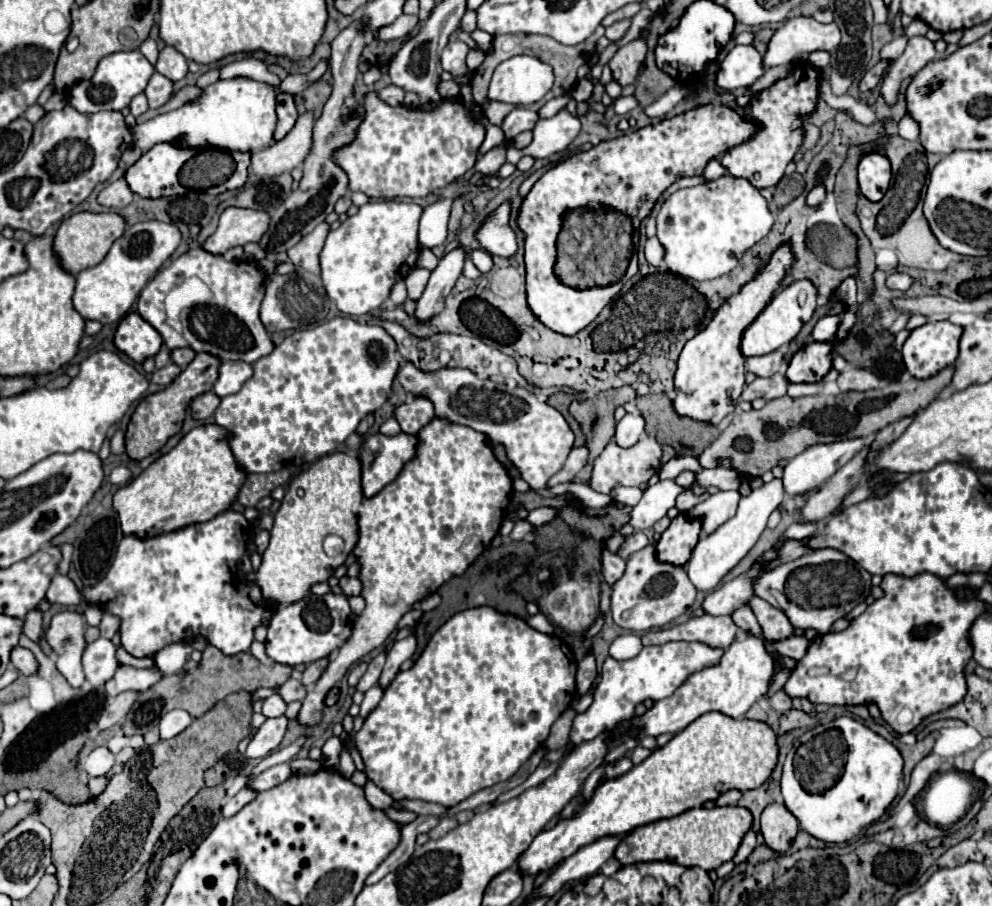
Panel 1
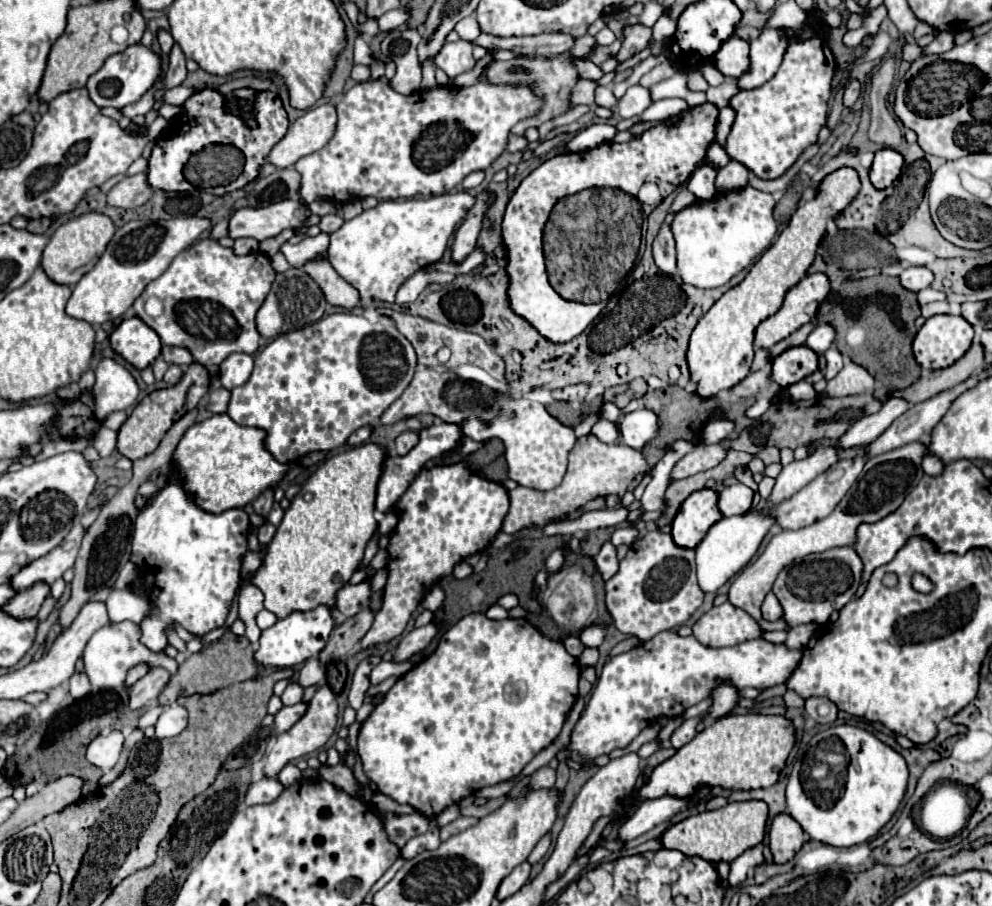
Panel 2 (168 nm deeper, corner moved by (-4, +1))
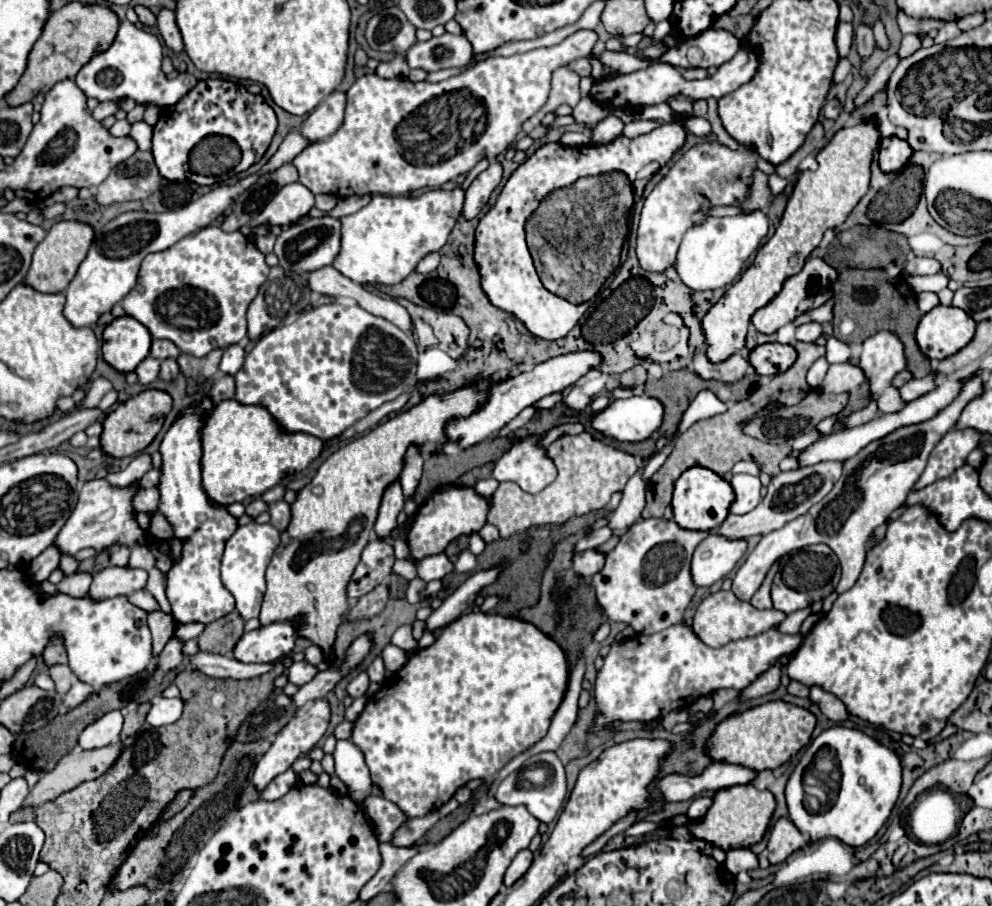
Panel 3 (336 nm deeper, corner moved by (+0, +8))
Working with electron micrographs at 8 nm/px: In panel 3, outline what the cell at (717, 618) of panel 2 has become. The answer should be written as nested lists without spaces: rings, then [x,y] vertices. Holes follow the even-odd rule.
[[[716,592],[716,594],[710,594],[708,598],[702,600],[702,604],[698,606],[696,614],[694,614],[694,622],[692,622],[692,630],[696,632],[696,636],[712,646],[712,648],[720,648],[732,640],[740,640],[740,638],[750,638],[750,636],[756,636],[756,634],[762,634],[774,626],[778,626],[782,620],[786,618],[784,612],[778,612],[778,610],[758,610],[754,608],[750,602],[742,602],[738,600],[732,592]]]

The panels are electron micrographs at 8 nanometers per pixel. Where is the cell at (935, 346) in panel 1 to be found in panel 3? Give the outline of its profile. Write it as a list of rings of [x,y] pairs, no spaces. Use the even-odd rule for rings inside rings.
[[[936,306],[922,316],[916,342],[922,354],[930,360],[942,360],[962,350],[974,336],[976,322],[954,306]]]

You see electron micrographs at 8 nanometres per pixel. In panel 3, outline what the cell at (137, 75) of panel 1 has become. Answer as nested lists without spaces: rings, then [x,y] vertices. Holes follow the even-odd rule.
[[[122,20],[112,46],[104,54],[94,56],[78,72],[76,84],[86,96],[96,98],[100,102],[132,98],[136,102],[150,102],[150,104],[156,104],[156,106],[172,106],[184,94],[188,94],[196,86],[198,80],[192,74],[180,74],[180,78],[168,80],[164,76],[160,64],[162,64],[162,44],[160,44],[160,40],[154,34],[136,28],[132,22]]]

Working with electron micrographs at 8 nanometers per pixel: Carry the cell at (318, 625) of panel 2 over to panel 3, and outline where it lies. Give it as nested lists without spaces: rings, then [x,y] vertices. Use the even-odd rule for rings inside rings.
[[[274,622],[260,626],[258,630],[252,630],[238,640],[234,656],[240,662],[276,662],[294,650],[296,638],[298,626],[294,622]]]

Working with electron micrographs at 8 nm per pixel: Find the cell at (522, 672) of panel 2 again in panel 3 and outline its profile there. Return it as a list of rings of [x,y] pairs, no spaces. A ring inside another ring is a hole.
[[[482,612],[462,614],[458,620],[454,620],[452,624],[448,624],[442,630],[442,634],[436,638],[436,642],[432,646],[428,646],[424,650],[418,650],[398,672],[394,672],[394,676],[390,680],[386,680],[382,684],[382,688],[376,692],[376,696],[372,696],[368,700],[364,712],[354,722],[352,742],[364,752],[366,766],[370,770],[372,782],[382,788],[384,798],[398,804],[408,818],[424,816],[432,810],[438,810],[442,804],[446,804],[454,796],[454,792],[458,788],[462,788],[466,782],[470,782],[474,778],[486,778],[486,776],[496,774],[514,756],[530,750],[536,742],[540,742],[546,736],[546,732],[550,728],[550,722],[552,722],[556,710],[562,704],[564,692],[568,688],[568,674],[570,674],[570,668],[568,668],[564,650],[550,636],[546,636],[542,630],[538,630],[534,624],[524,622],[520,618],[498,616],[498,614],[482,614]]]

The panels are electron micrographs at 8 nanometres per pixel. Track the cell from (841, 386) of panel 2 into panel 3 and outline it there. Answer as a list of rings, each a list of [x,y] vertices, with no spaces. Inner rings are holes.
[[[850,362],[832,364],[832,366],[828,368],[828,374],[826,374],[820,390],[822,390],[822,392],[828,392],[828,394],[852,392],[852,390],[856,390],[864,380],[866,380],[866,374],[862,372],[860,366],[854,366],[854,364],[850,364]]]

